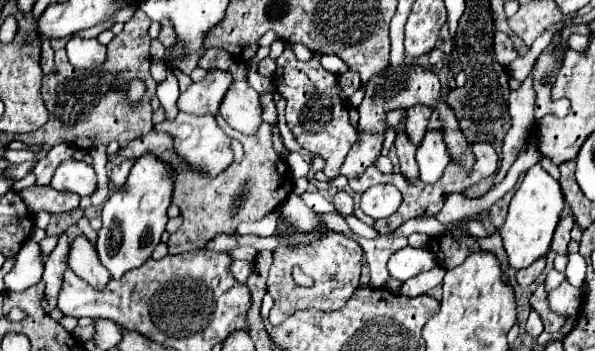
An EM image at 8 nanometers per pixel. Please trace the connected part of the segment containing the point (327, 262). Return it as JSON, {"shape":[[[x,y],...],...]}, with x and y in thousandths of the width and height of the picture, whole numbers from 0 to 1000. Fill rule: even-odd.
{"shape":[[[553,658],[546,681],[523,692],[523,698],[462,709],[459,755],[455,755],[452,795],[449,795],[449,829],[455,835],[455,846],[462,858],[462,869],[452,892],[452,920],[469,926],[503,880],[539,880],[539,886],[573,880],[603,812],[607,738],[610,738],[610,715],[607,715],[603,692],[593,681],[583,681],[570,664],[560,664],[560,658]],[[492,761],[506,761],[516,783],[523,783],[526,818],[519,818],[519,823],[503,818],[489,789]]]}

